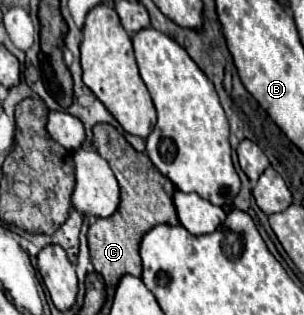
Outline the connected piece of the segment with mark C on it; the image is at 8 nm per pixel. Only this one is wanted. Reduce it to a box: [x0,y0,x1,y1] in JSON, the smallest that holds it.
[87,124,179,296]

